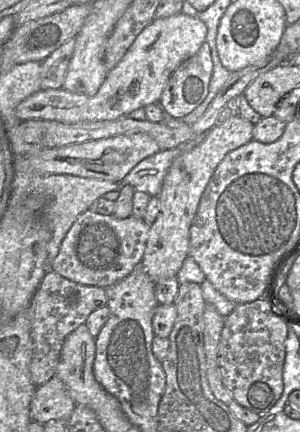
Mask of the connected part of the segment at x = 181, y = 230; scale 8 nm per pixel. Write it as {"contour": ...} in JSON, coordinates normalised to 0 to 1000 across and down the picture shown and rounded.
{"contour":[[[800,266],[773,271],[743,285],[723,285],[687,308],[670,331],[627,343],[573,375],[547,410],[540,440],[523,454],[530,461],[530,491],[517,512],[500,523],[487,574],[470,604],[477,620],[513,655],[530,648],[590,641],[613,602],[630,590],[633,525],[653,500],[683,435],[743,366],[763,352],[843,324],[843,296],[847,287]]]}

